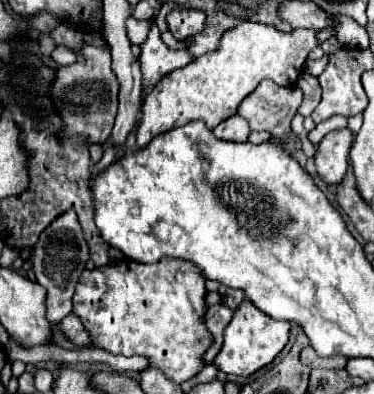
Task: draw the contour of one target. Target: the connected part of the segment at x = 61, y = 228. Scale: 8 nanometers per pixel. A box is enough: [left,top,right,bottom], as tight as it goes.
[28,211,90,325]

